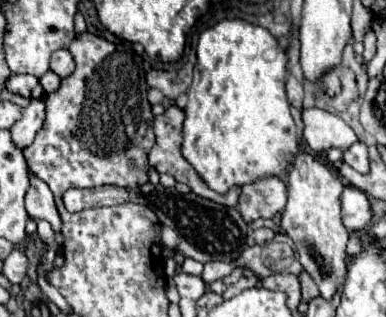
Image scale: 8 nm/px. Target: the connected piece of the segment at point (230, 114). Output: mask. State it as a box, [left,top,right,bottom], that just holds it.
[182,19,300,193]

